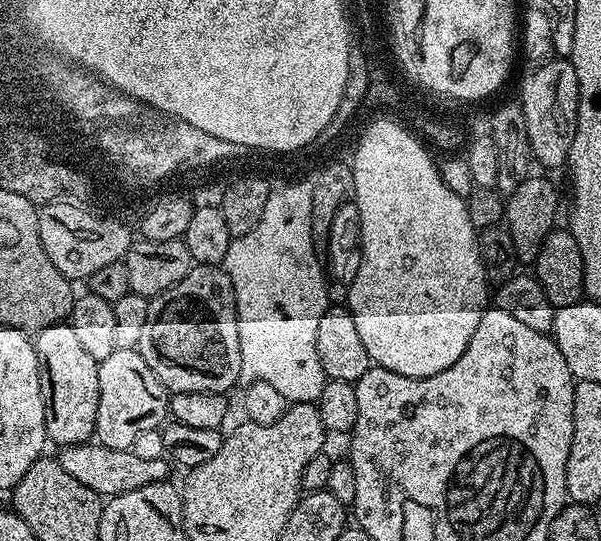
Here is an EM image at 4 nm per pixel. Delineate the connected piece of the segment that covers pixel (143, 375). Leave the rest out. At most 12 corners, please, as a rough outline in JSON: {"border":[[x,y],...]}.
{"border":[[138,349],[99,363],[95,438],[129,450],[169,418]]}

